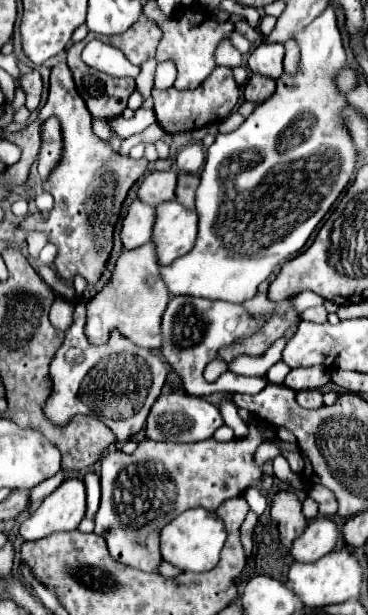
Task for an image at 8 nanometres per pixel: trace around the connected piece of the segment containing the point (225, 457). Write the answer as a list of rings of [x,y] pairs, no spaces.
[[[257,418],[255,422],[251,422],[249,430],[249,438],[235,438],[231,442],[217,442],[215,438],[209,438],[193,444],[165,444],[145,438],[139,442],[139,448],[133,454],[125,454],[121,450],[107,452],[101,458],[101,506],[95,514],[95,532],[99,536],[105,536],[111,556],[131,568],[157,574],[159,564],[163,562],[159,552],[159,532],[167,526],[167,522],[189,508],[201,506],[209,512],[215,512],[225,500],[241,496],[247,488],[255,486],[263,472],[257,470],[253,454],[263,438],[269,438],[271,432],[275,436],[277,430],[273,430],[273,426],[265,426],[265,422],[257,422]]]

